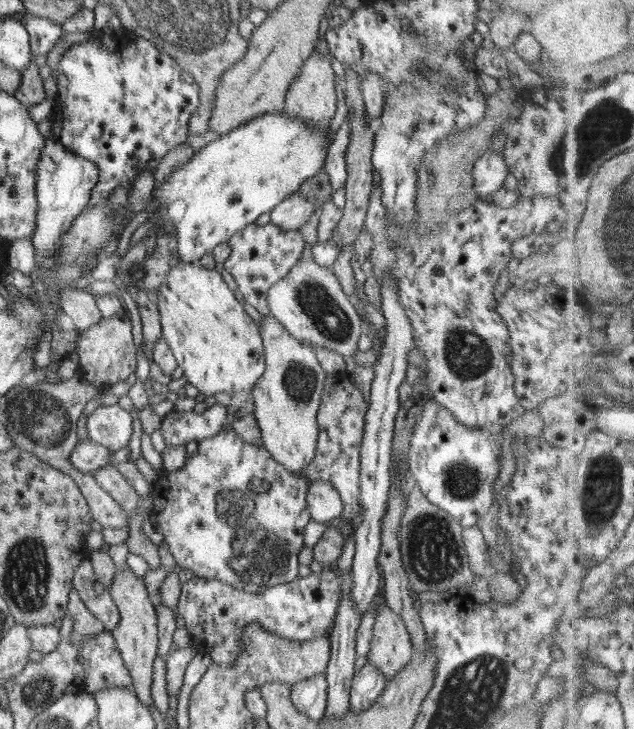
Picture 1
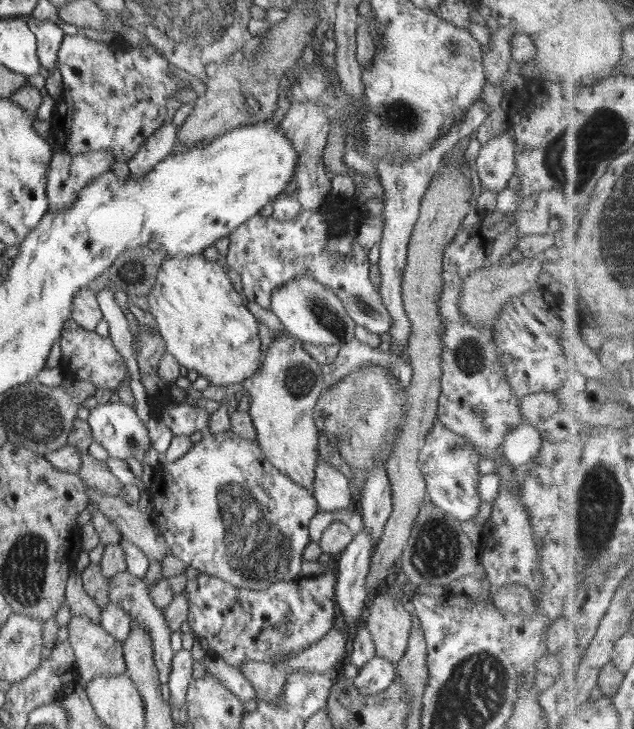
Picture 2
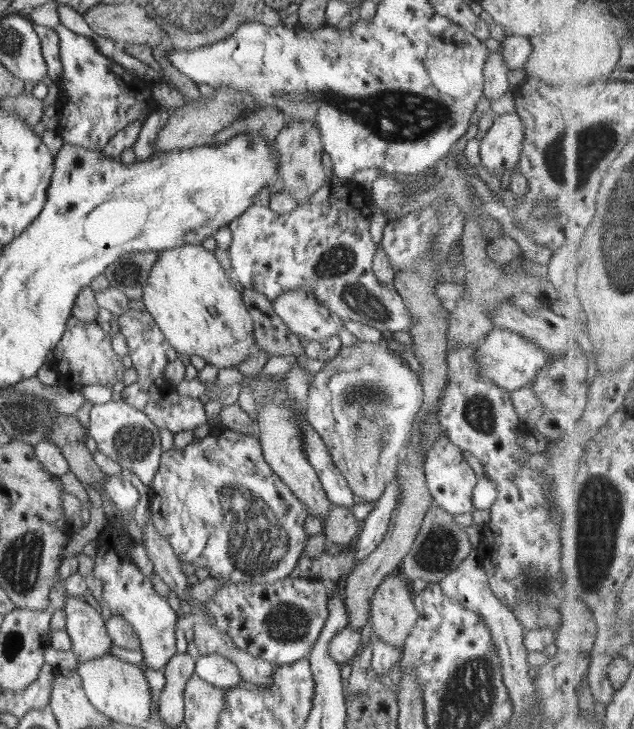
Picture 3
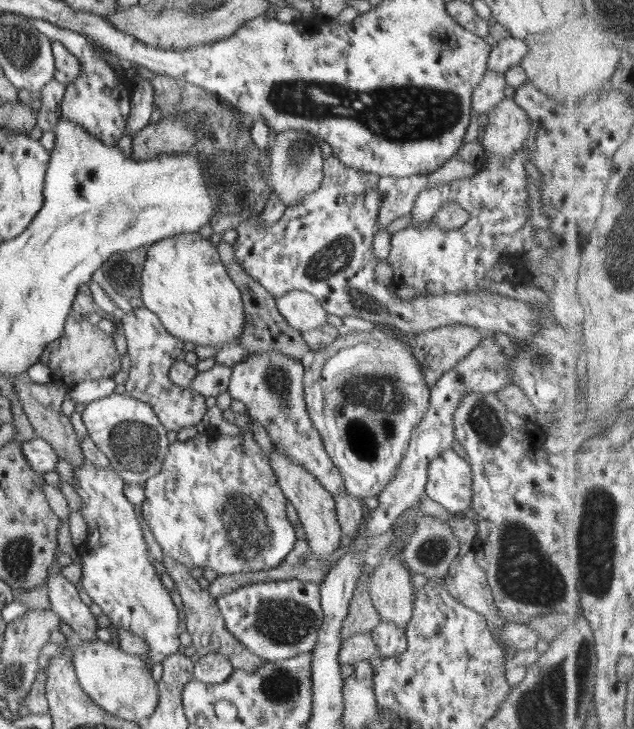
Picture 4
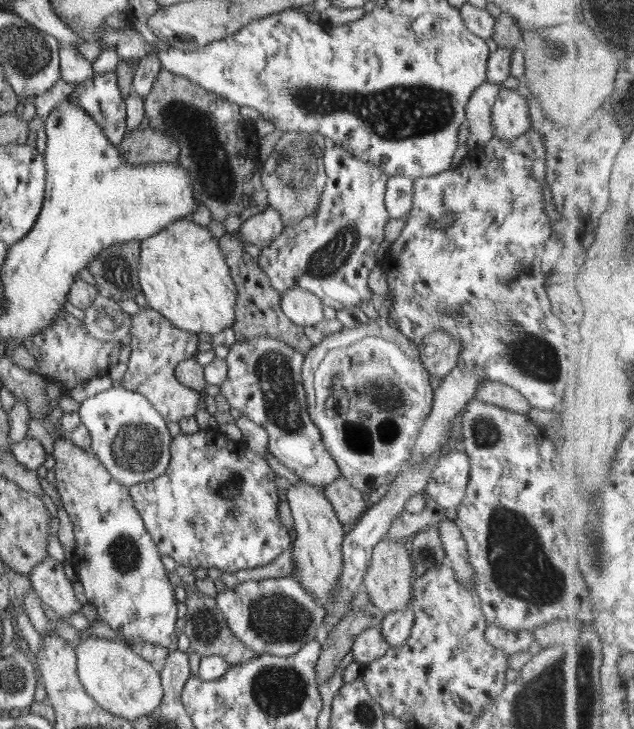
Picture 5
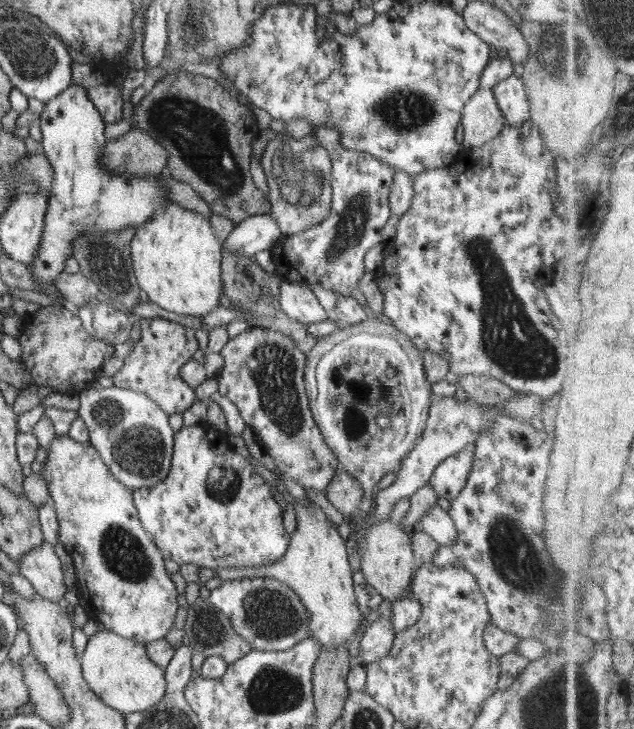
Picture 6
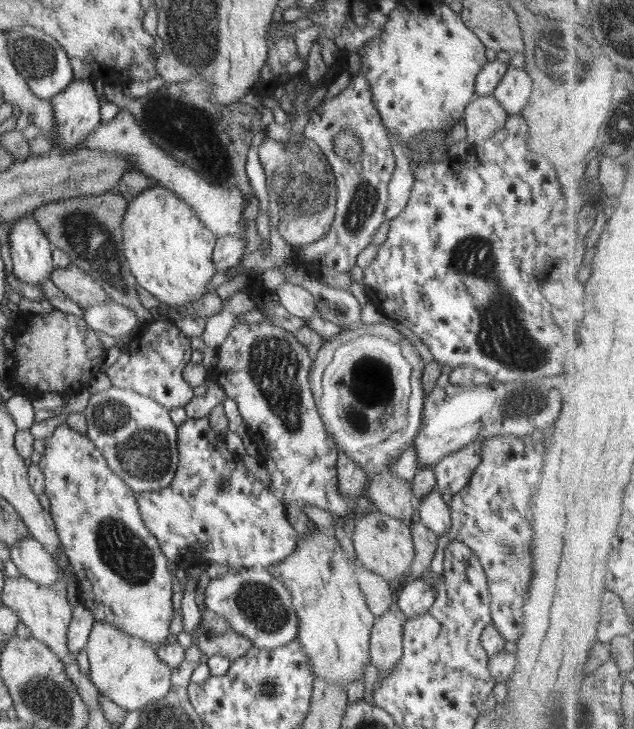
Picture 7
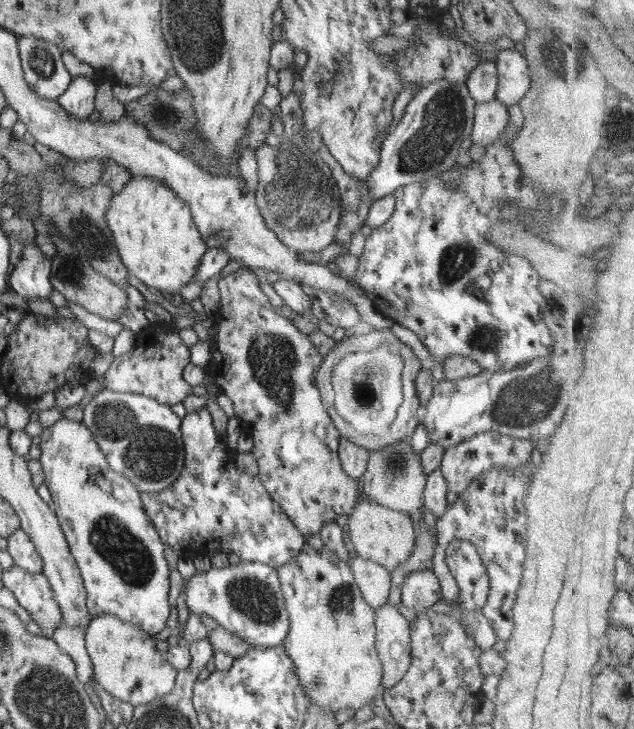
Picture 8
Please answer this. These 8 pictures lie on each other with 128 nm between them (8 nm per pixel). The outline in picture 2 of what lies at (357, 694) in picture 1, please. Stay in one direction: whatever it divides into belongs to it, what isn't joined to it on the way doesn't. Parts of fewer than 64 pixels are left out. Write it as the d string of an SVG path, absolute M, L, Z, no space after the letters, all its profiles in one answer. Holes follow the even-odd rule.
M374 656L353 679L353 684L362 696L374 696L382 690L386 690L396 679L396 667L386 658Z

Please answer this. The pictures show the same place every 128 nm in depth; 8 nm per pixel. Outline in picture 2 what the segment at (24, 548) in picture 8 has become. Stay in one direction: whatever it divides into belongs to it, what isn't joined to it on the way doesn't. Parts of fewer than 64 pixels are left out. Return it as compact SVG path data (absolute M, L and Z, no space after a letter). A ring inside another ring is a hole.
M84 615L71 617L68 626L69 645L73 648L78 668L78 676L81 685L88 684L96 676L112 678L118 674L127 672L127 666L123 658L123 643L108 634L101 623L95 623Z

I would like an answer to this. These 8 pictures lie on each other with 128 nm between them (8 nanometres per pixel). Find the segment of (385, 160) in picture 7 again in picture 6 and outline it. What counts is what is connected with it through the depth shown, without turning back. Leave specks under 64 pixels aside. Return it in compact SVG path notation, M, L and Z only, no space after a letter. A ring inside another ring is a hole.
M314 125L311 134L324 147L331 158L332 164L332 203L330 215L314 227L296 233L293 237L283 237L276 248L276 270L278 275L286 281L304 285L316 284L333 290L335 294L352 297L351 292L358 288L358 280L365 273L364 258L370 248L385 243L380 234L389 218L392 216L389 208L390 186L393 182L395 168L391 164L383 163L378 157L366 151L347 149L341 143L341 134L336 127L330 125Z

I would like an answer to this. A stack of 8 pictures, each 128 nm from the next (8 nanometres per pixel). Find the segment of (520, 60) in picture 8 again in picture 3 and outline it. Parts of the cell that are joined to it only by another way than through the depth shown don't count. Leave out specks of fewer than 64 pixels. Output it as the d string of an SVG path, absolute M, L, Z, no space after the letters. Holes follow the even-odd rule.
M518 113L497 115L480 140L481 164L490 173L503 173L502 178L506 181L519 162L524 135L525 126Z

